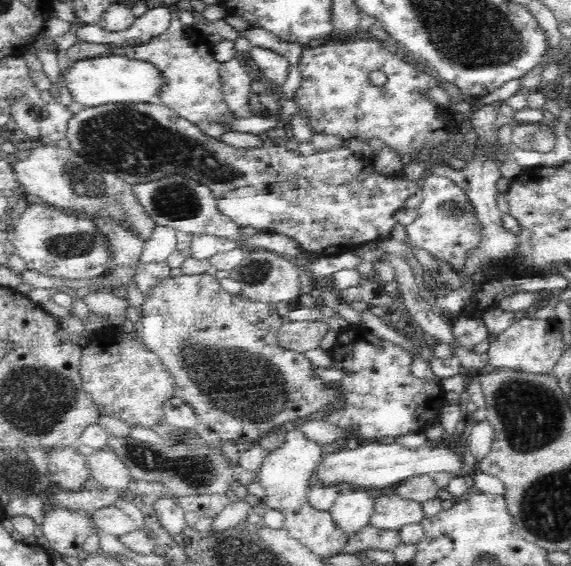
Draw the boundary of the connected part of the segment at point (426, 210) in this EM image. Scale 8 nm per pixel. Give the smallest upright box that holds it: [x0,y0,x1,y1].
[406,174,482,272]

